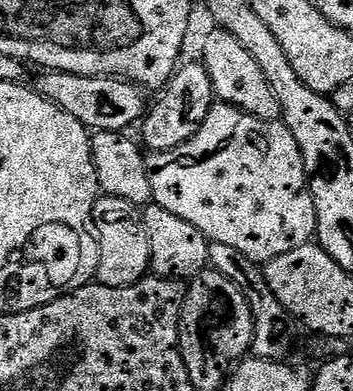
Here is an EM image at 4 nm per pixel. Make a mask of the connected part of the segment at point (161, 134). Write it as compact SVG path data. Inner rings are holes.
M203 62L186 63L168 80L162 91L164 97L153 109L151 106L139 124L138 130L141 135L139 138L149 152L178 149L183 143L190 141L190 137L194 137L194 133L198 133L202 121L206 121L206 117L210 113L214 96L208 71L204 68Z

